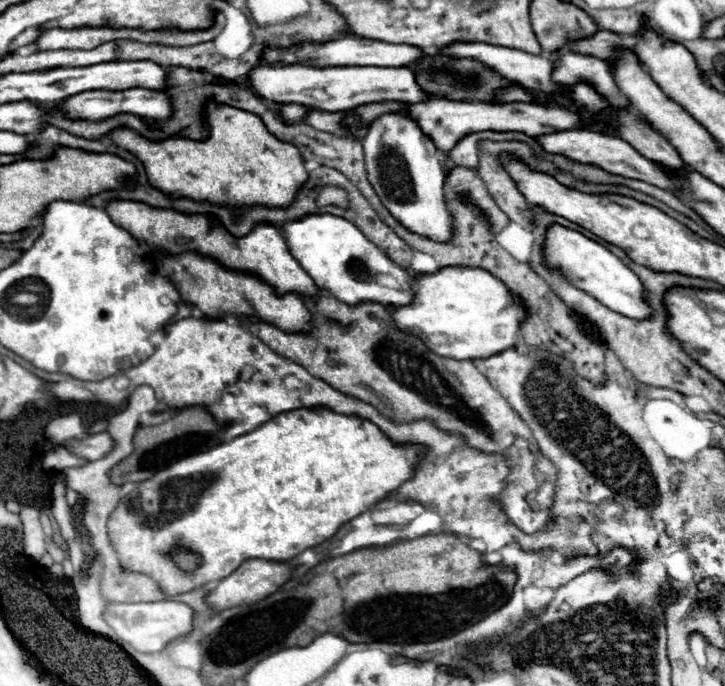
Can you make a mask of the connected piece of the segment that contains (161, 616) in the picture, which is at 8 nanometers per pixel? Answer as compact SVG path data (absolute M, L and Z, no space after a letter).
M162 600L154 604L116 604L110 602L104 612L104 620L108 626L132 648L138 652L160 652L170 640L190 634L192 632L192 618L194 612L190 606L174 602L174 600Z

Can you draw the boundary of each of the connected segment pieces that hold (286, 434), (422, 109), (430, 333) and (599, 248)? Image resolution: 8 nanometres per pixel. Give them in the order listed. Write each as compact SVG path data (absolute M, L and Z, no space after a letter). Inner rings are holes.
M300 408L300 410L290 410L290 412L282 412L278 416L272 416L268 422L264 422L262 426L254 428L252 432L246 432L242 436L232 438L230 442L218 444L206 452L198 452L192 456L186 456L162 470L158 470L150 480L144 480L138 484L136 490L128 492L120 504L114 508L114 512L110 514L108 520L108 536L110 536L110 544L116 550L120 564L132 572L142 572L146 576L150 576L158 588L166 594L166 596L176 596L182 592L190 592L194 588L218 582L222 578L226 578L230 572L234 572L234 568L238 568L238 564L242 564L244 560L250 558L262 558L262 560L272 560L272 562L288 562L290 558L298 556L300 552L308 550L308 548L316 548L322 542L330 540L340 528L342 524L350 522L352 518L356 518L358 514L370 510L372 506L376 506L380 500L384 500L390 492L394 492L394 488L398 488L398 484L402 484L402 480L408 480L414 474L414 464L418 464L418 458L422 458L422 448L414 448L414 446L396 446L392 444L378 426L370 424L368 420L362 420L358 416L344 416L344 414L336 414L330 412L326 408L316 408L316 410L308 410L308 408ZM174 550L188 550L192 554L200 556L200 564L196 566L196 570L186 572L180 570L176 566L176 562L172 560L172 552Z
M430 98L418 104L410 104L404 112L408 118L416 120L420 130L430 136L438 150L450 152L462 138L474 132L494 130L494 132L522 132L528 136L542 136L546 132L560 132L566 128L578 128L578 116L566 112L566 108L542 108L542 104L510 102L510 104L466 104L454 100Z
M448 266L436 274L418 276L414 304L394 312L398 328L422 338L438 356L456 360L490 358L508 348L516 348L520 324L526 322L528 316L530 312L524 300L510 292L502 280L488 270L468 266Z
M554 224L548 228L544 254L546 254L546 264L550 264L550 268L558 268L576 288L588 292L610 310L634 320L644 320L652 316L652 308L644 298L644 286L640 278L602 244L582 236L576 230L568 230L564 226Z

